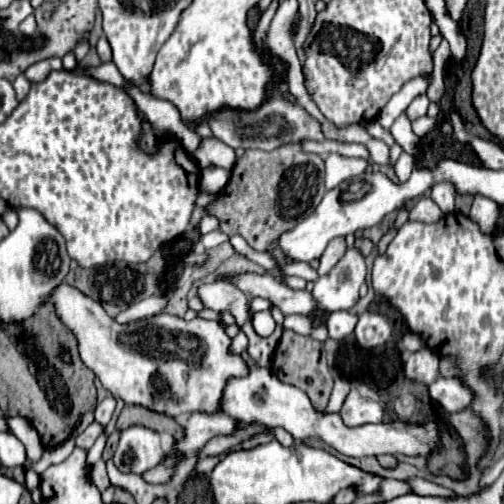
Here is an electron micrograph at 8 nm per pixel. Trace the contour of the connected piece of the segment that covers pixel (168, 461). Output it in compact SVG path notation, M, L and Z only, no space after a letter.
M165 454L165 458L153 468L153 470L147 470L145 474L141 474L141 478L149 484L165 484L173 478L175 474L175 466L177 462L183 458L183 454L175 454L175 456L169 456Z

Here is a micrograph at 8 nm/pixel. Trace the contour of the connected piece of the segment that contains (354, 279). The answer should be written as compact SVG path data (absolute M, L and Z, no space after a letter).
M349 248L343 260L313 286L313 300L321 310L349 310L359 300L359 288L365 282L365 260L357 248Z

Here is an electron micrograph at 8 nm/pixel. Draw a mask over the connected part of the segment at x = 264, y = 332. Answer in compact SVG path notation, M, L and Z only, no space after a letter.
M269 310L257 312L257 314L253 316L253 328L257 330L259 336L271 336L273 330L275 330L275 320L273 320L271 312L269 312Z

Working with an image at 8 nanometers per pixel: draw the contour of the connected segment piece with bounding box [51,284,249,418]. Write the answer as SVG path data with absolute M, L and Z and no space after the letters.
M69 284L57 286L51 294L51 302L63 324L75 332L85 366L125 404L139 404L173 418L193 412L215 414L221 412L225 382L249 374L243 356L231 352L231 338L215 320L193 318L187 322L161 312L121 326L109 318L97 302Z

